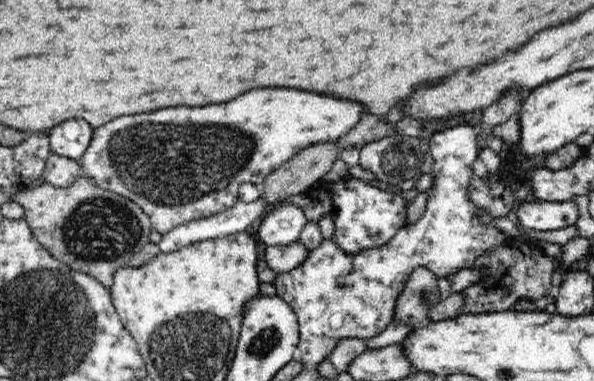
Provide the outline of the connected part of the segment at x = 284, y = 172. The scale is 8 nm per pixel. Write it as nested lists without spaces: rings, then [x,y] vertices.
[[[328,140],[328,142],[314,142],[312,146],[304,148],[300,153],[289,158],[282,166],[279,166],[272,173],[269,173],[266,182],[259,185],[261,196],[269,204],[280,202],[283,198],[293,196],[294,194],[304,193],[314,183],[324,178],[334,162],[341,156],[341,148],[337,144],[338,140]]]

